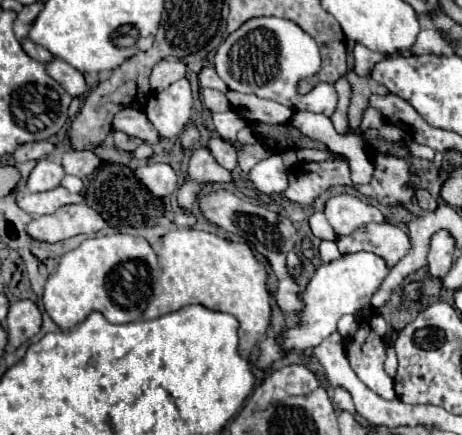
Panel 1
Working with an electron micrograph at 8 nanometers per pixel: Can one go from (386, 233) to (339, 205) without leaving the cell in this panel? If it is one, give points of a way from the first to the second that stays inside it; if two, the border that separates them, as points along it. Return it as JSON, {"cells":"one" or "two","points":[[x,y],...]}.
{"cells":"two","points":[[339,237],[343,238],[351,236],[353,233],[356,233],[356,230],[359,230],[361,227],[364,227],[369,223],[382,223],[385,221]]}

